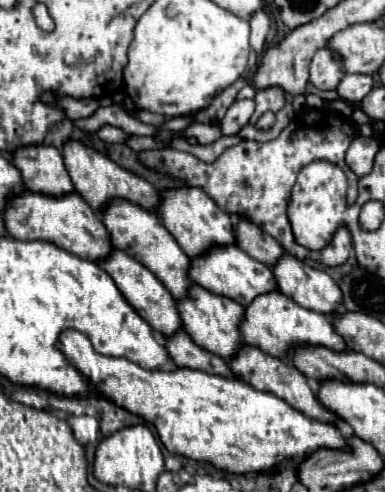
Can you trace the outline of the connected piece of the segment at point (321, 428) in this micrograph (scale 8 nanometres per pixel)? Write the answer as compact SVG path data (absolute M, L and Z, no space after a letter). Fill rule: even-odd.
M75 329L61 333L57 349L99 395L151 423L169 453L177 451L175 455L209 461L219 469L243 475L269 471L287 457L305 457L321 447L347 449L335 425L305 417L273 393L257 391L239 379L187 367L173 371L143 369L129 359L97 353L91 341Z

